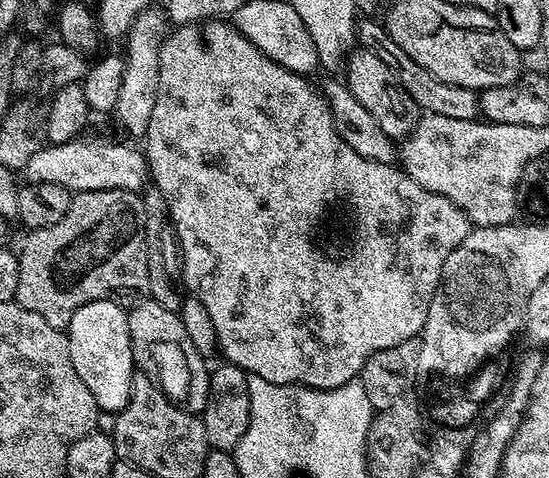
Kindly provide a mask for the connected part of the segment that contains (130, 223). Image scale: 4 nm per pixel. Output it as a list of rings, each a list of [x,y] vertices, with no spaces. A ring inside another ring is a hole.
[[[104,189],[78,193],[67,207],[67,215],[51,227],[32,230],[19,248],[19,291],[17,304],[35,311],[51,323],[51,327],[68,330],[71,315],[89,301],[132,302],[149,292],[147,275],[147,243],[145,242],[145,202],[140,196],[122,189]]]

